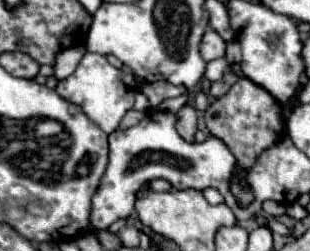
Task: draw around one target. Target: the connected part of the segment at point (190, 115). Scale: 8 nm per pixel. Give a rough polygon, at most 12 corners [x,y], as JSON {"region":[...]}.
{"region":[[187,104],[177,112],[177,130],[193,142],[197,112]]}

